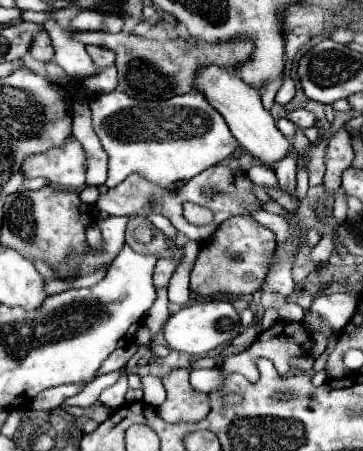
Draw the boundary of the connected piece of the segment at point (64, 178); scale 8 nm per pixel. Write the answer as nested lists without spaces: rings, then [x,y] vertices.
[[[68,135],[62,147],[28,155],[22,163],[22,175],[26,179],[44,177],[52,187],[66,187],[70,191],[84,187],[86,169],[86,151],[74,135]]]

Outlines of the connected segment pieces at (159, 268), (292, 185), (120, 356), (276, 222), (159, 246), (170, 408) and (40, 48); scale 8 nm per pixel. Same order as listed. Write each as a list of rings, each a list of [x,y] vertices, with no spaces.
[[[179,258],[158,259],[152,275],[154,286],[157,289],[165,287],[169,284],[171,276],[174,270],[176,269],[176,267],[178,266],[179,261],[180,261]]]
[[[290,149],[284,159],[280,159],[278,163],[272,165],[272,169],[274,169],[280,185],[284,189],[288,189],[290,195],[294,195],[294,189],[296,189],[296,181],[292,181],[292,171],[296,169],[296,159],[298,159],[298,153],[294,149]]]
[[[132,345],[132,347],[126,347],[126,349],[116,349],[104,363],[102,363],[102,367],[98,369],[98,373],[96,375],[102,375],[102,373],[110,373],[110,371],[116,371],[116,369],[122,369],[122,367],[126,367],[126,363],[128,363],[128,359],[132,357],[136,353],[136,347]]]
[[[262,207],[254,209],[251,216],[261,225],[268,227],[276,234],[277,245],[283,245],[289,237],[289,225],[287,221],[277,214],[263,210]]]
[[[130,217],[126,225],[126,245],[138,253],[158,253],[160,257],[168,257],[166,237],[146,217]]]
[[[172,369],[168,375],[162,377],[166,387],[166,401],[158,407],[158,415],[168,421],[200,421],[210,411],[208,395],[194,391],[188,383],[190,369]]]
[[[40,31],[34,35],[32,39],[32,45],[30,45],[30,55],[42,63],[48,63],[52,61],[52,55],[54,55],[54,49],[52,49],[52,43],[50,43],[50,37],[46,31]]]

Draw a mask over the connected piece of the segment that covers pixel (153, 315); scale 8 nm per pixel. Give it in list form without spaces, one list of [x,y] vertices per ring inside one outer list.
[[[162,289],[162,295],[158,295],[154,305],[146,311],[144,325],[148,325],[148,329],[154,337],[160,331],[160,327],[164,325],[166,319],[168,319],[168,299],[166,299],[166,289]]]

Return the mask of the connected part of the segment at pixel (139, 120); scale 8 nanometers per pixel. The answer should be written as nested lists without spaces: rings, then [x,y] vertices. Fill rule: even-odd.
[[[114,89],[112,93],[92,99],[90,109],[94,129],[112,161],[105,182],[108,188],[116,187],[134,171],[160,187],[172,187],[176,181],[190,181],[194,175],[218,165],[236,151],[248,153],[232,137],[222,115],[218,115],[200,93],[184,93],[160,101],[138,101]]]

